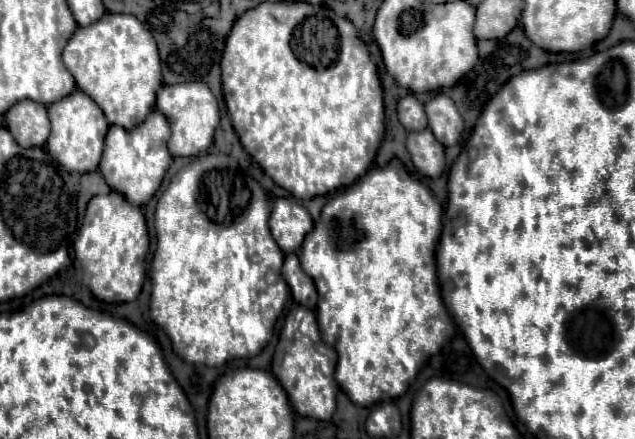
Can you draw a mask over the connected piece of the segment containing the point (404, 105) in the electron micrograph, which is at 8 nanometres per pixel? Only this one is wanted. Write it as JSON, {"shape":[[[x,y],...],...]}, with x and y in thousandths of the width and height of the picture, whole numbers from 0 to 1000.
{"shape":[[[641,214],[628,228],[625,260],[628,260],[628,278],[641,296],[669,296],[672,292],[672,264],[666,251],[666,237],[650,214]]]}

